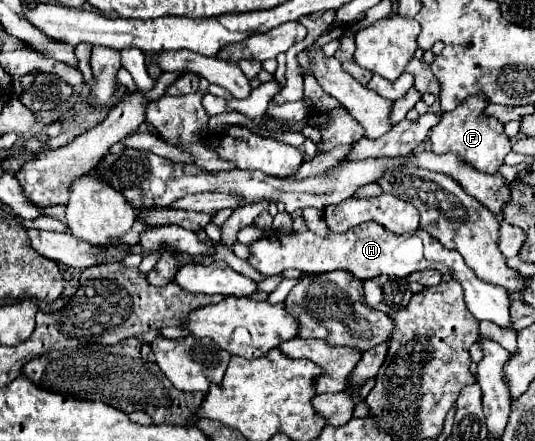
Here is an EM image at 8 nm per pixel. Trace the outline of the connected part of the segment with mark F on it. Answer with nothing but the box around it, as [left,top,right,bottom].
[431,95,511,173]

